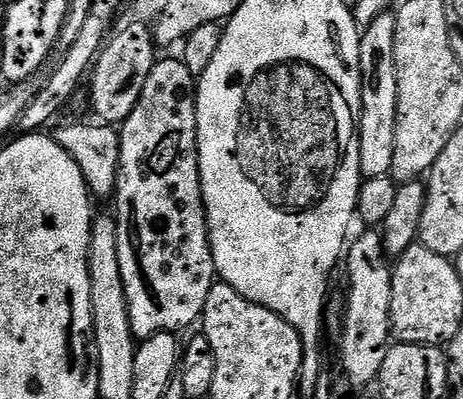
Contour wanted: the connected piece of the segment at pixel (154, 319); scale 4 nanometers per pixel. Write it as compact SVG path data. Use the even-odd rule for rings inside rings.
M159 58L154 64L152 73L148 73L148 81L144 81L144 93L140 93L140 101L136 101L136 109L128 113L128 117L120 124L120 165L118 166L118 248L120 249L120 277L124 281L124 293L128 301L128 317L132 325L135 340L141 341L156 333L172 331L181 332L181 327L190 327L199 322L202 310L208 301L208 293L216 282L214 258L210 248L210 231L206 228L206 206L202 200L202 182L198 168L198 88L196 76L182 63L181 58Z

